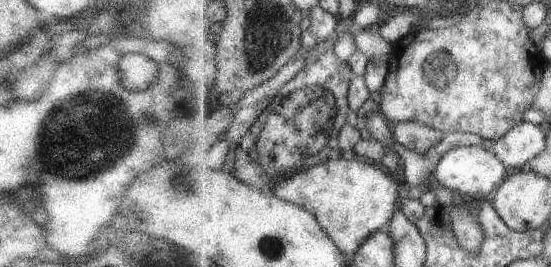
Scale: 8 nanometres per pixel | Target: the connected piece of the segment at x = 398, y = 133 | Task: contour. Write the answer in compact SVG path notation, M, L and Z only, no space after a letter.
M404 121L395 128L391 141L398 141L414 152L426 154L428 150L432 150L432 147L438 146L445 135L442 130L436 130L436 127L428 126L428 124Z

